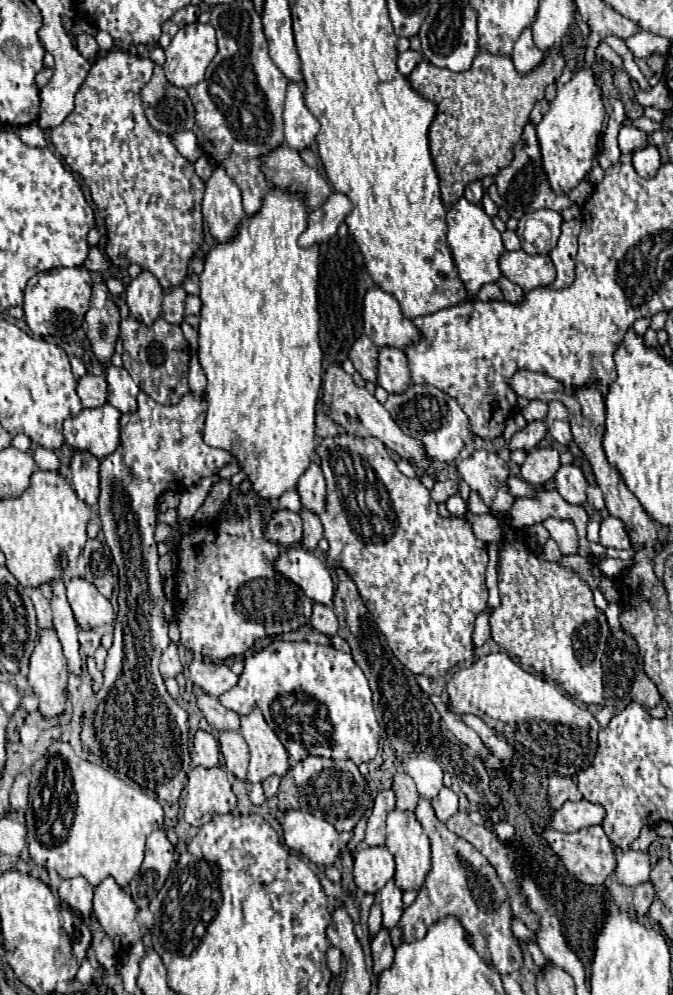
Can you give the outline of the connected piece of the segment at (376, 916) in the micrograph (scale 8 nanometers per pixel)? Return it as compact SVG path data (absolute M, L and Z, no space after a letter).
M379 899L373 903L373 907L371 907L371 913L369 913L369 933L371 933L371 937L377 933L381 929L381 903L379 903Z

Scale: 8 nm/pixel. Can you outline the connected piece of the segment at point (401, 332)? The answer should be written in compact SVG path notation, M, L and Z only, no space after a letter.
M371 287L365 293L363 331L377 347L389 345L397 349L405 349L419 335L419 329L403 317L397 299L379 287Z

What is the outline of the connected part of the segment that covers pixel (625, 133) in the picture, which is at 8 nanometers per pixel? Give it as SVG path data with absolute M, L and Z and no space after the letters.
M623 125L619 131L619 147L623 153L633 153L637 149L643 149L647 147L647 133L633 125Z

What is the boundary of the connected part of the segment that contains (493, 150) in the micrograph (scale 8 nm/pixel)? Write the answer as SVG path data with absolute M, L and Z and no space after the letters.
M557 45L547 51L541 65L525 75L515 69L509 57L487 51L477 53L469 71L453 73L431 65L427 59L411 71L409 83L413 89L437 103L437 115L429 129L429 147L439 175L441 201L447 207L463 197L463 189L471 181L497 175L499 169L513 161L515 145L521 141L523 125L527 125L533 105L543 99L547 85L559 81L565 65L563 45Z

